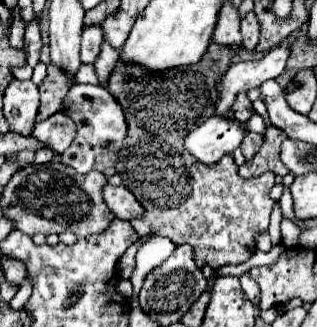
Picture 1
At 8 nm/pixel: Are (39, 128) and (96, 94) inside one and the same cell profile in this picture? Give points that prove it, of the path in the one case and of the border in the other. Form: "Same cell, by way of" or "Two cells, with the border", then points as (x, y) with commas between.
Two cells, with the border (74, 140), (74, 137), (76, 137), (76, 124), (72, 121), (71, 117), (66, 115), (66, 112), (59, 112)

